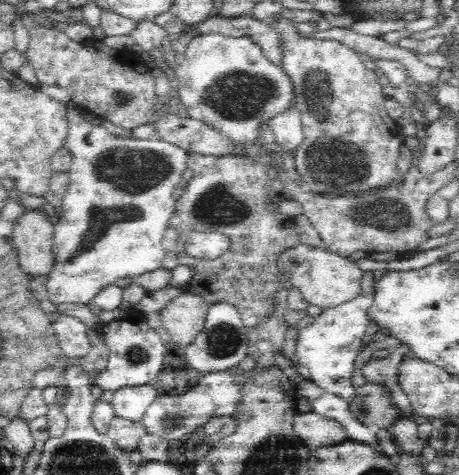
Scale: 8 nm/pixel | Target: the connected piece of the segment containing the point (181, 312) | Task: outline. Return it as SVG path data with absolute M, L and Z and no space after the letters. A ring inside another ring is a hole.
M185 291L159 312L161 328L171 335L171 342L185 348L203 332L209 308L203 298Z

